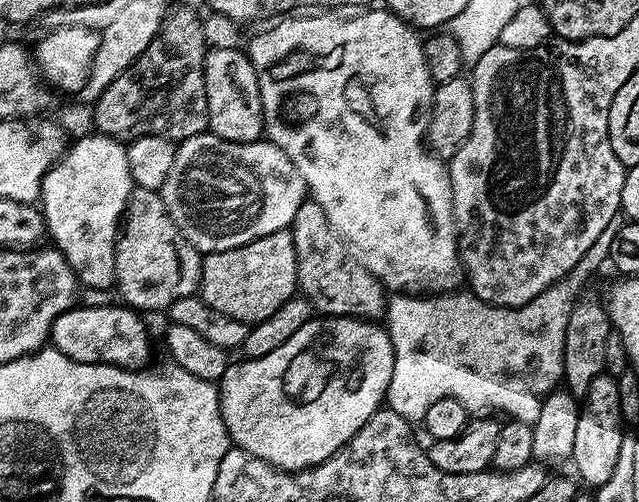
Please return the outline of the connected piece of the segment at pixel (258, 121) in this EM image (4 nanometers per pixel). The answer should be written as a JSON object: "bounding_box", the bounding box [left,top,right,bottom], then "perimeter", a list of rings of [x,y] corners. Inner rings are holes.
{"bounding_box":[204,45,265,145],"perimeter":[[[220,45],[217,49],[209,48],[204,55],[204,78],[208,104],[208,129],[211,133],[227,141],[243,145],[261,140],[265,136],[262,95],[258,91],[258,75],[254,71],[252,60],[249,59],[247,52],[243,48],[231,49],[228,45]]]}

